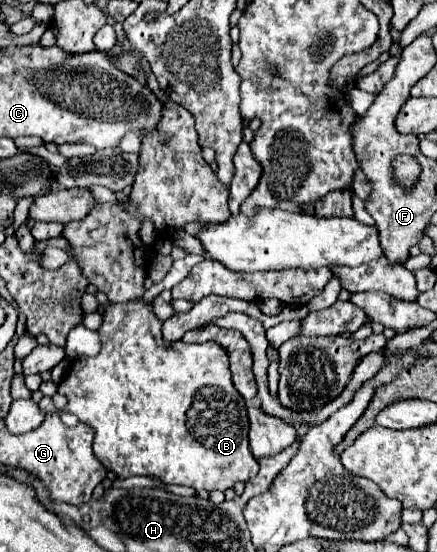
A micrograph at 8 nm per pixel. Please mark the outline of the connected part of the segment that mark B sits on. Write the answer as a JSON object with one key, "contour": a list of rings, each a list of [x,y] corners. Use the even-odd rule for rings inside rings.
{"contour":[[[139,300],[125,302],[125,304],[109,304],[109,308],[103,314],[103,326],[97,332],[101,334],[101,340],[103,340],[101,352],[93,358],[87,358],[87,356],[77,358],[73,362],[73,368],[71,368],[69,376],[59,384],[59,392],[63,396],[67,396],[67,400],[69,400],[65,410],[75,414],[81,422],[89,424],[95,430],[93,452],[107,470],[115,472],[119,480],[125,480],[129,476],[155,476],[165,484],[183,484],[183,486],[191,486],[195,490],[207,490],[207,492],[211,492],[211,490],[225,492],[227,488],[233,488],[235,482],[239,482],[239,480],[247,482],[249,478],[253,478],[259,472],[259,464],[251,456],[251,450],[249,450],[249,440],[247,440],[249,420],[247,420],[245,402],[243,402],[241,394],[231,384],[229,358],[227,358],[227,352],[219,344],[215,344],[215,342],[187,344],[181,342],[181,340],[177,340],[173,344],[167,344],[161,336],[161,322],[151,312],[151,306],[143,304]]]}

